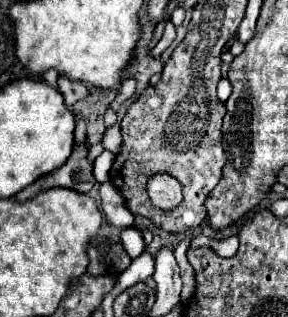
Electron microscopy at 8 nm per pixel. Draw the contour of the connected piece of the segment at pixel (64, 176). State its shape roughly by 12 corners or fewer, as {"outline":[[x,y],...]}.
{"outline":[[74,145],[54,173],[22,189],[24,201],[50,187],[88,193],[96,179],[88,145]]}

